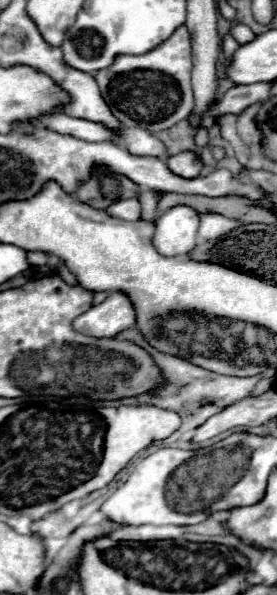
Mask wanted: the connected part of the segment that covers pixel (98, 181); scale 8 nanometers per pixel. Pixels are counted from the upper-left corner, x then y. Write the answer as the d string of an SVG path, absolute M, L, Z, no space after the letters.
M98 168L92 178L82 184L76 192L76 198L82 200L84 204L90 204L92 208L108 208L112 202L122 200L122 198L138 198L140 196L140 186L132 184L124 176L114 176L114 174L104 174Z

